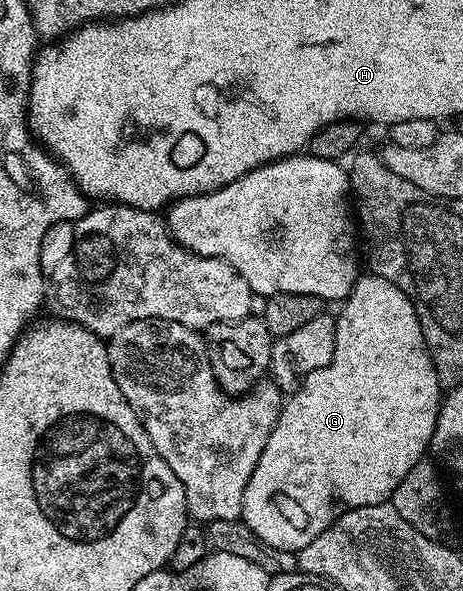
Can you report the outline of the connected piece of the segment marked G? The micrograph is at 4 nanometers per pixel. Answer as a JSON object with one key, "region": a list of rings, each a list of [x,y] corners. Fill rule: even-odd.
{"region":[[[371,273],[362,281],[358,290],[346,297],[340,309],[342,311],[337,311],[336,314],[336,348],[332,360],[324,368],[309,374],[302,381],[302,387],[285,399],[276,424],[272,428],[272,436],[268,436],[268,444],[264,444],[264,452],[260,452],[256,472],[252,472],[248,488],[244,488],[241,521],[255,533],[256,537],[272,545],[273,548],[297,552],[312,544],[312,540],[316,540],[316,536],[320,536],[320,532],[330,527],[344,511],[383,506],[385,502],[391,501],[397,495],[402,481],[413,471],[410,469],[418,461],[420,463],[423,461],[426,452],[426,441],[430,426],[433,424],[433,416],[431,399],[427,395],[425,398],[422,390],[429,391],[439,381],[440,375],[434,366],[428,344],[424,340],[424,328],[420,328],[418,310],[412,304],[412,300],[408,300],[408,292],[404,292],[400,284],[392,284],[392,280],[384,280],[378,274]]]}

